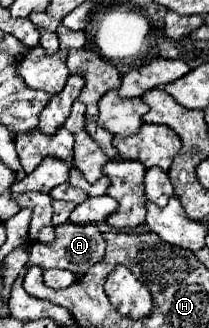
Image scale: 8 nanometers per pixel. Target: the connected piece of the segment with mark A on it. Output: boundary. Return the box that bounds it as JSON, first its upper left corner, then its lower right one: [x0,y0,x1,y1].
[25,221,105,273]

